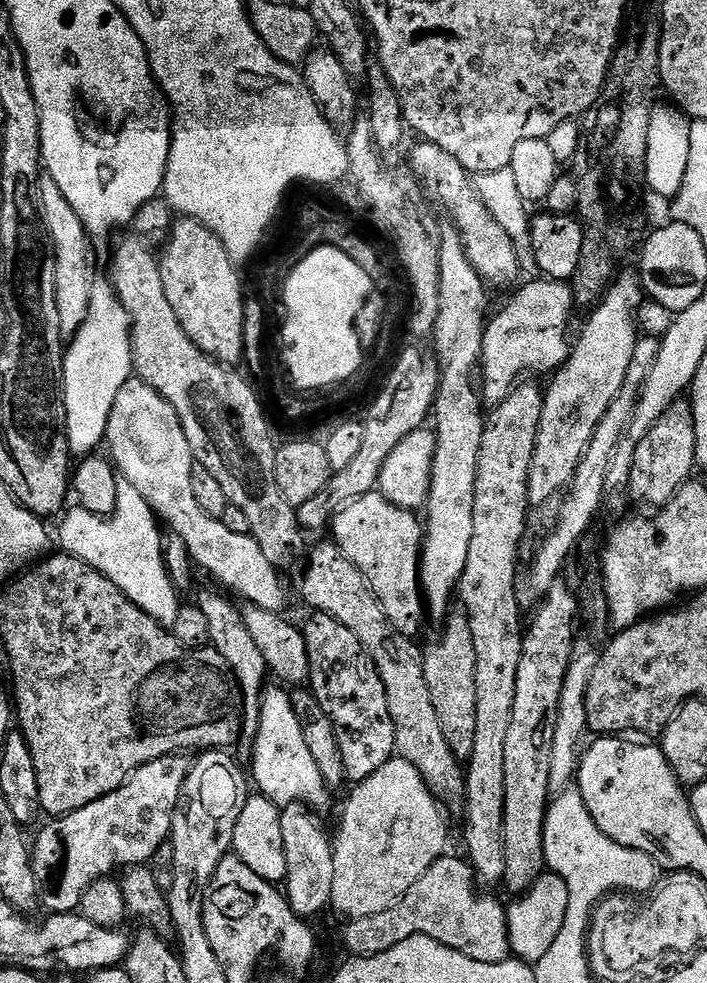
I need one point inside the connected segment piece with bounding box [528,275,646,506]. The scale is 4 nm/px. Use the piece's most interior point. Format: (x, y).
(586, 386)

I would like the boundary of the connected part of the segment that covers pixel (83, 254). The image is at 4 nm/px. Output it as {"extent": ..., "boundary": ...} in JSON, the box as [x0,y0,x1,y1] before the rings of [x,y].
{"extent":[38,170,98,338],"boundary":[[[47,170],[41,171],[38,177],[38,203],[40,217],[52,239],[52,249],[56,255],[58,326],[65,338],[71,338],[80,329],[82,322],[86,322],[86,314],[90,310],[90,294],[98,279],[96,264],[92,261],[92,242],[82,226],[82,220],[74,214],[74,206],[66,202],[62,190],[58,190],[58,182],[50,178]]]}

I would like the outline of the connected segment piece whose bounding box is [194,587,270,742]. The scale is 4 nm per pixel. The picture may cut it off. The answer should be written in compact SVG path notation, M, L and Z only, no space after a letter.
M219 587L216 588L202 589L194 597L194 603L196 607L202 610L202 614L206 614L206 623L210 625L209 645L228 663L229 668L232 669L232 675L236 677L239 690L244 696L242 736L245 741L252 742L258 734L258 726L260 725L260 702L263 700L266 691L264 679L269 679L270 673L266 666L266 658L262 658L258 645L255 644L254 638L246 626L243 611L239 607L236 609L223 596L225 593Z

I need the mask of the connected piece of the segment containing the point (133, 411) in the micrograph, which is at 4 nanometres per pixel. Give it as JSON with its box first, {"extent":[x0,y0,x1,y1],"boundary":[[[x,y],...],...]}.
{"extent":[106,378,284,612],"boundary":[[[133,378],[118,390],[118,398],[114,398],[114,410],[110,410],[110,422],[106,437],[107,455],[110,457],[117,473],[126,478],[142,494],[146,502],[163,523],[168,523],[171,535],[182,538],[186,542],[188,552],[193,561],[210,572],[225,589],[230,588],[244,599],[244,602],[271,612],[280,612],[284,604],[284,588],[280,585],[281,573],[262,554],[262,546],[252,536],[234,534],[226,530],[223,519],[207,516],[198,506],[198,498],[194,498],[194,482],[192,469],[194,457],[190,450],[190,442],[186,442],[186,430],[182,430],[182,422],[170,402],[158,394],[144,380]]]}

